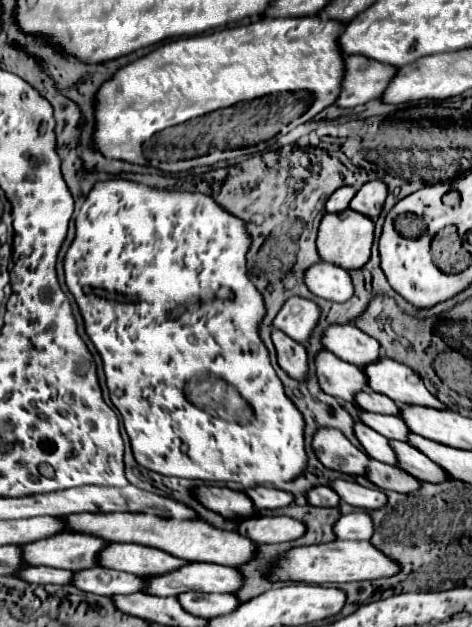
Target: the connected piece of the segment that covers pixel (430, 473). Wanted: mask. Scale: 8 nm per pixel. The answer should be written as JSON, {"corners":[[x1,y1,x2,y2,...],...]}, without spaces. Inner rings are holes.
{"corners":[[392,440,392,450,396,450,396,466,418,480,424,482,442,482,446,478,444,470,436,464,432,464,430,458,426,458,422,452,414,450,408,442]]}

